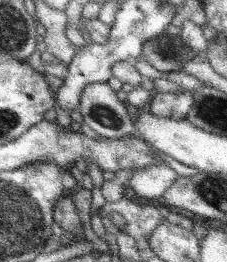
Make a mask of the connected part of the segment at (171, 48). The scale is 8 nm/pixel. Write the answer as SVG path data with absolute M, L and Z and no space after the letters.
M166 30L160 36L147 40L141 50L142 56L162 72L178 71L183 62L196 58L204 59L204 55L185 46L180 35L170 37Z

